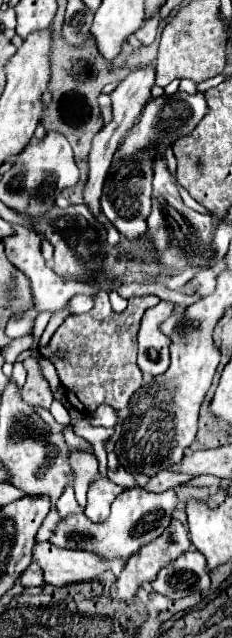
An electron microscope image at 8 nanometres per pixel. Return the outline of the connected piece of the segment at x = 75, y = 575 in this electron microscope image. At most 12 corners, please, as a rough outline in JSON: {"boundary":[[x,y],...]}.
{"boundary":[[36,543],[44,583],[88,581],[110,569],[96,553]]}

